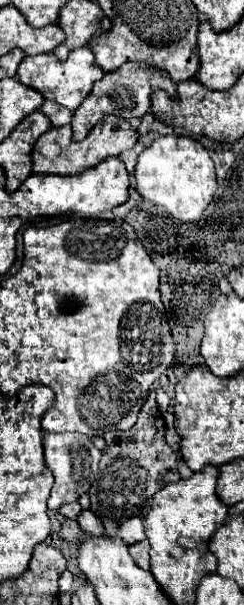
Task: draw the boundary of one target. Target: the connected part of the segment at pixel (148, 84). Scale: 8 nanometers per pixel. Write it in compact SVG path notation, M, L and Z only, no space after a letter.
M124 63L122 67L118 67L116 71L106 73L100 81L94 83L94 89L90 91L90 97L86 97L86 101L82 101L82 105L74 111L72 117L72 137L74 141L82 141L82 137L86 137L86 133L96 125L96 121L100 121L104 115L116 115L122 117L124 121L132 121L132 119L140 119L150 111L150 95L156 89L164 89L170 99L176 99L176 83L160 69L144 65L144 63Z

